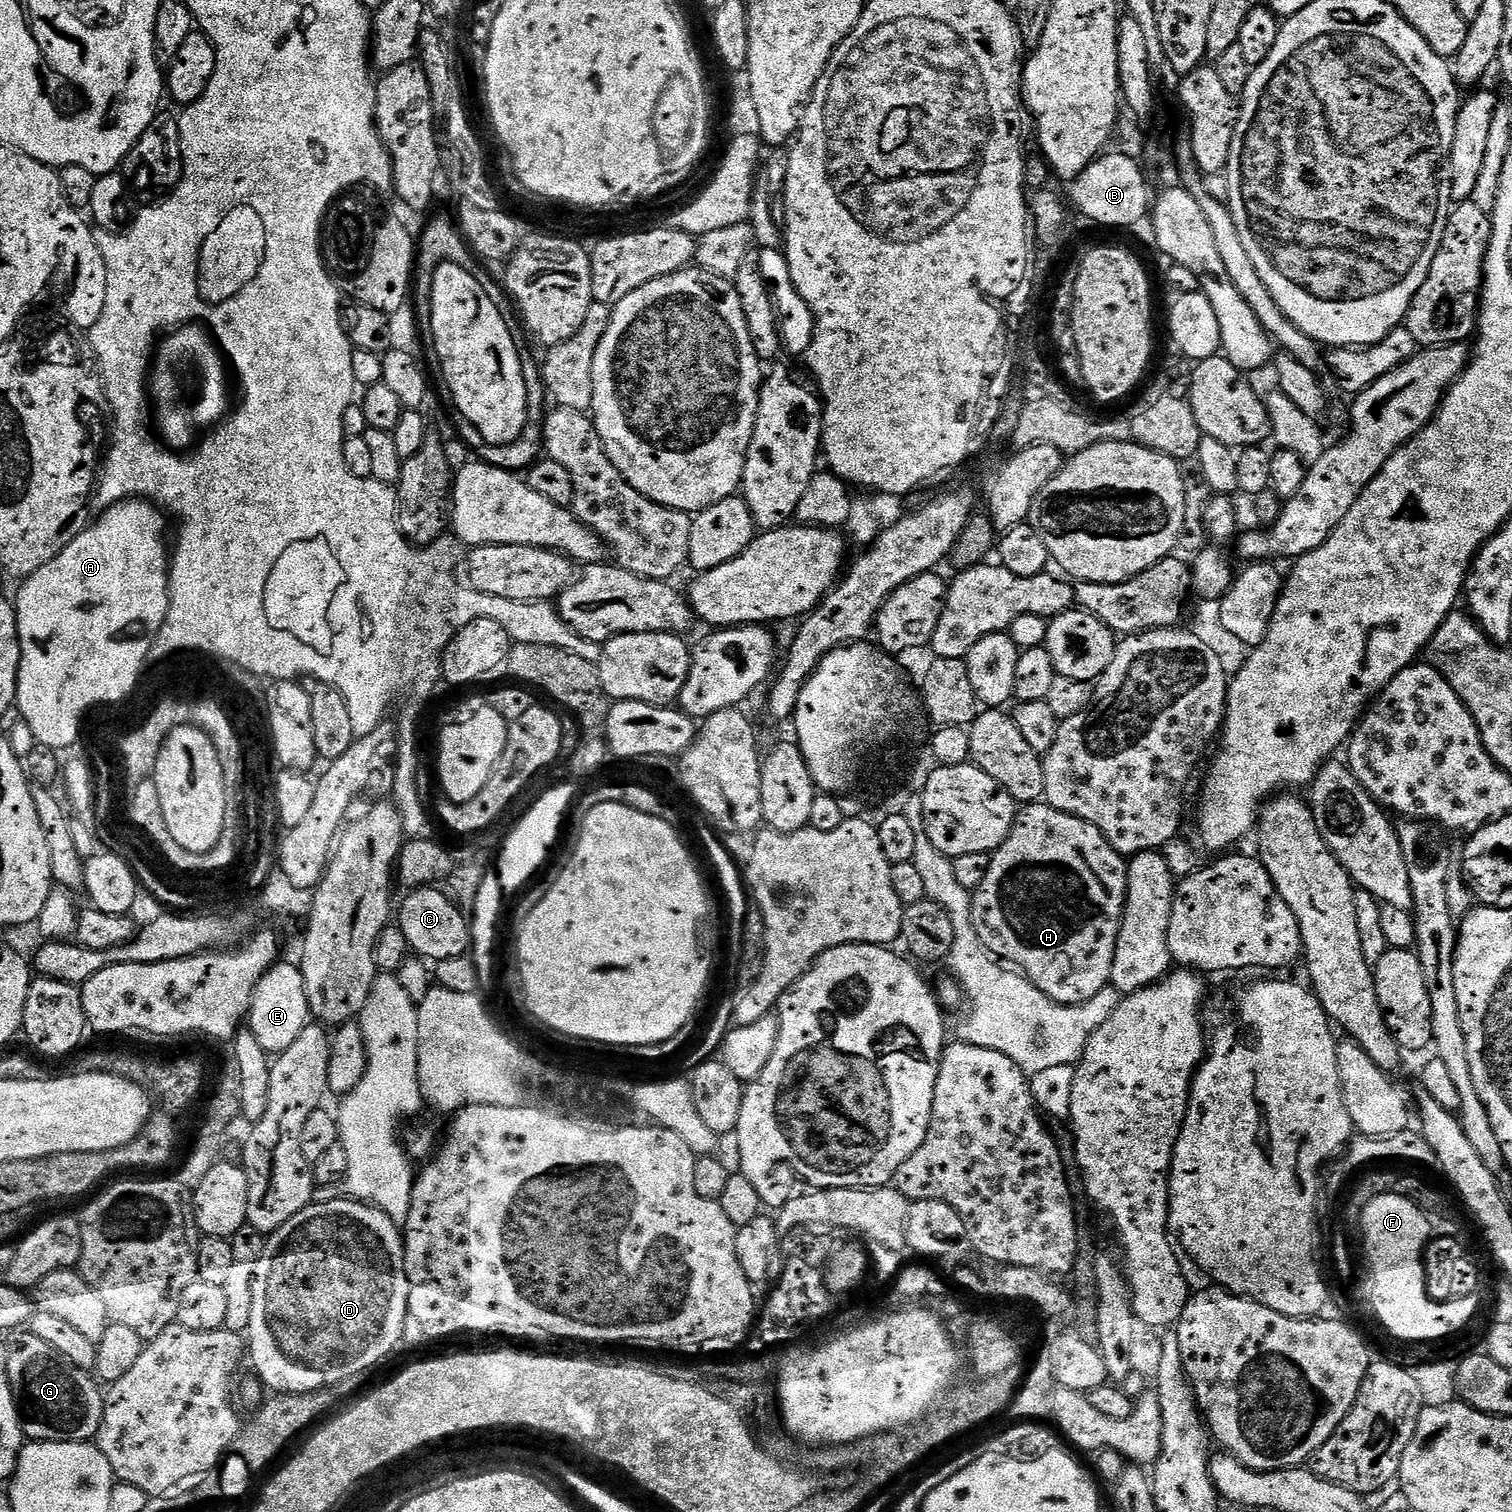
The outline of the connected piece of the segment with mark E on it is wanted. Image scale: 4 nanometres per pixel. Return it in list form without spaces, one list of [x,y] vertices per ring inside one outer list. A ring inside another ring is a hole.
[[[277,962],[271,970],[262,974],[246,1017],[246,1028],[253,1032],[259,1046],[268,1054],[285,1052],[310,1022],[306,986],[300,969],[295,963],[284,963]]]

